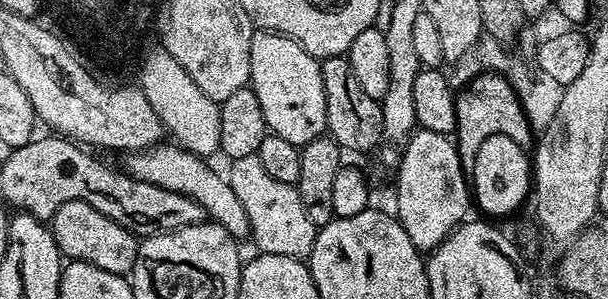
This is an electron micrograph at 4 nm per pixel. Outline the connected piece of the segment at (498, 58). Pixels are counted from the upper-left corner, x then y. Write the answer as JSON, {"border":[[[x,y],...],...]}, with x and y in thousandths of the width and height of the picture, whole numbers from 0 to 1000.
{"border":[[[803,114],[789,124],[775,171],[762,187],[758,201],[743,211],[737,268],[743,298],[755,301],[791,244],[814,241],[829,251],[852,318],[875,445],[888,455],[903,428],[903,411],[910,408],[910,391],[916,381],[918,358],[923,355],[929,291],[914,264],[888,237],[882,244],[883,268],[878,268],[877,258],[870,254],[870,234],[862,207],[844,181],[837,184],[829,161],[832,157],[826,147],[826,137],[809,127]]]}

